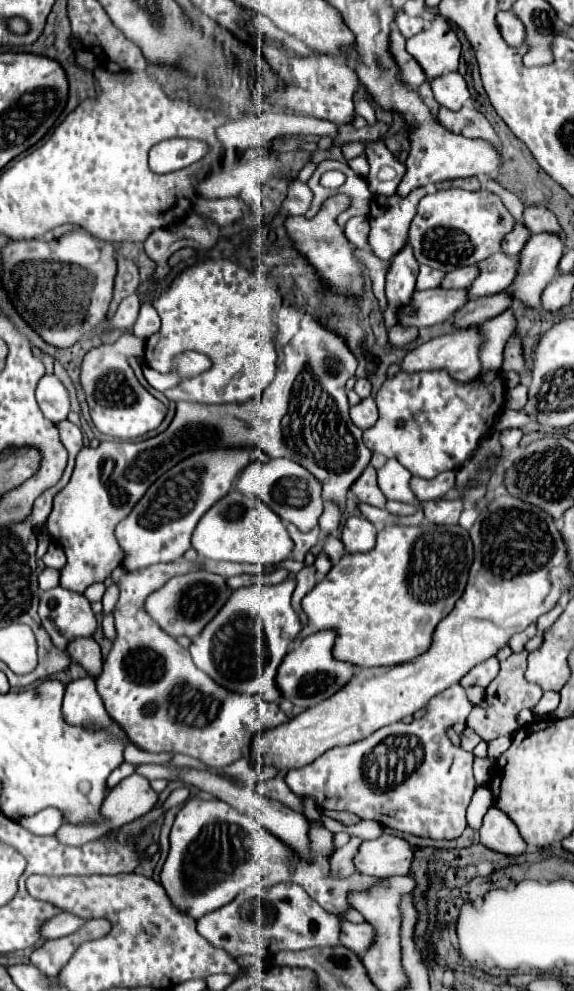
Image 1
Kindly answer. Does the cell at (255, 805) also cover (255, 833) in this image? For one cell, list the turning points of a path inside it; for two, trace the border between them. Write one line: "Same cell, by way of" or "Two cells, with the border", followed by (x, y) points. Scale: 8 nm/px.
Two cells, with the border (217, 798), (229, 803), (233, 808), (245, 813), (247, 816), (257, 819), (274, 837), (283, 841), (284, 845), (287, 845), (291, 850)

